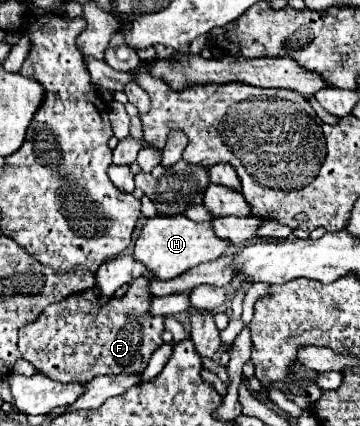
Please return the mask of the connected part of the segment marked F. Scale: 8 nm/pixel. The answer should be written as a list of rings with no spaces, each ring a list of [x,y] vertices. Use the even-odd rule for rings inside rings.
[[[141,276],[137,280],[131,282],[127,296],[123,298],[133,298],[133,296],[145,296],[141,300],[141,308],[139,302],[125,302],[125,300],[109,300],[109,304],[105,304],[105,308],[97,308],[97,304],[93,304],[93,296],[97,296],[97,292],[89,290],[89,292],[79,292],[77,296],[69,296],[69,300],[57,302],[47,306],[37,320],[33,320],[31,324],[25,324],[19,330],[19,350],[23,360],[31,362],[41,374],[69,384],[69,382],[89,382],[95,376],[101,374],[139,374],[145,370],[151,354],[163,344],[161,334],[163,334],[163,318],[161,316],[149,316],[147,310],[149,306],[145,306],[145,302],[151,300],[149,290],[145,280],[149,280],[149,276]]]

